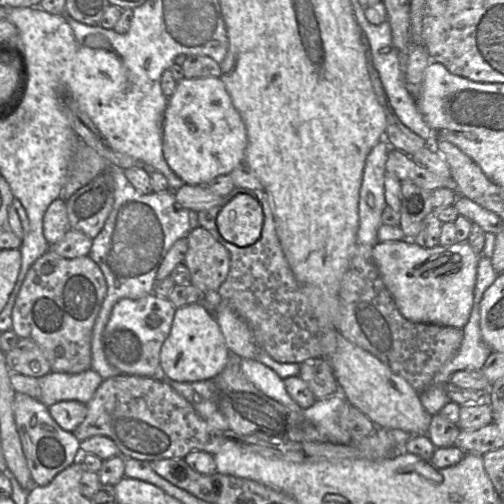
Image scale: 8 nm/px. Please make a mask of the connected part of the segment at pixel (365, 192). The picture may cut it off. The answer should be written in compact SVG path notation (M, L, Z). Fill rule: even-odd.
M381 139L366 158L359 192L357 244L374 246L378 243L377 232L387 207L384 178L389 150L387 139Z

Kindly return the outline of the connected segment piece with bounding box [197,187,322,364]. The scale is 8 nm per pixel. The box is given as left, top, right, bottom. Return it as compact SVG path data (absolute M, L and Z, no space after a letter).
M235 187L223 200L219 206L212 207L207 210L197 212L200 227L206 229L211 235L221 243L230 254L230 270L226 280L217 290L221 297L222 303L229 305L237 315L239 315L250 327L257 345L265 350L268 355L280 363L298 363L301 364L308 359L322 357L320 345L320 331L317 321L313 314L313 308L306 294L305 285L299 283L286 260L282 250L280 240L278 238L273 214L269 205L268 197L257 198L262 206L263 211L263 227L259 239L252 245L238 247L220 235L216 218L222 205L229 201L241 191L253 191Z

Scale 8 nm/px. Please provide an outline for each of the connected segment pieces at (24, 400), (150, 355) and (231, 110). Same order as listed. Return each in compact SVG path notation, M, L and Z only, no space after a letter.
M15 393L13 413L22 450L34 485L48 485L58 473L78 461L81 454L80 441L72 432L63 430L51 417L48 407L38 399L26 394Z
M152 293L140 299L119 300L102 334L108 362L123 375L153 377L160 373L160 351L170 333L175 310L167 298Z
M185 77L177 82L173 95L167 99L164 112L162 150L171 170L185 184L206 185L217 176L229 174L237 166L244 164L247 142L245 124L220 77Z

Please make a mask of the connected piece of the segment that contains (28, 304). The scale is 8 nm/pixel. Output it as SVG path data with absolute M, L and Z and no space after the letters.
M49 249L29 268L12 309L12 330L19 339L28 338L43 350L51 372L78 374L91 368L92 333L107 293L107 283L99 266L88 256L64 258Z

